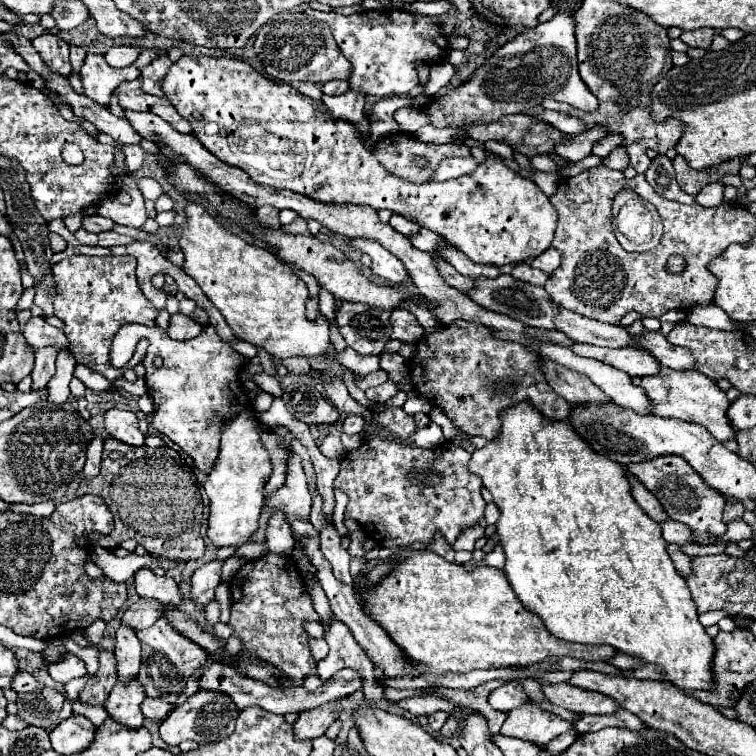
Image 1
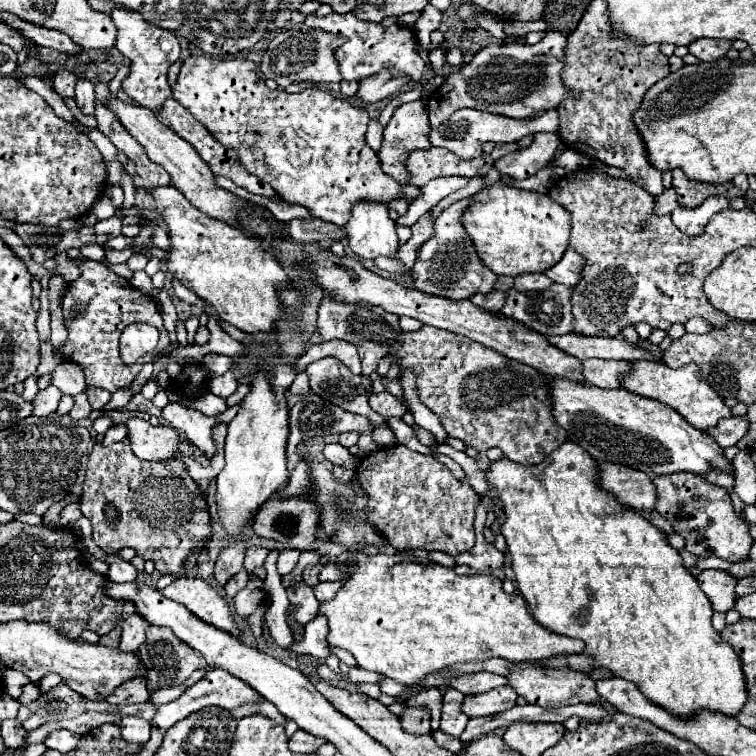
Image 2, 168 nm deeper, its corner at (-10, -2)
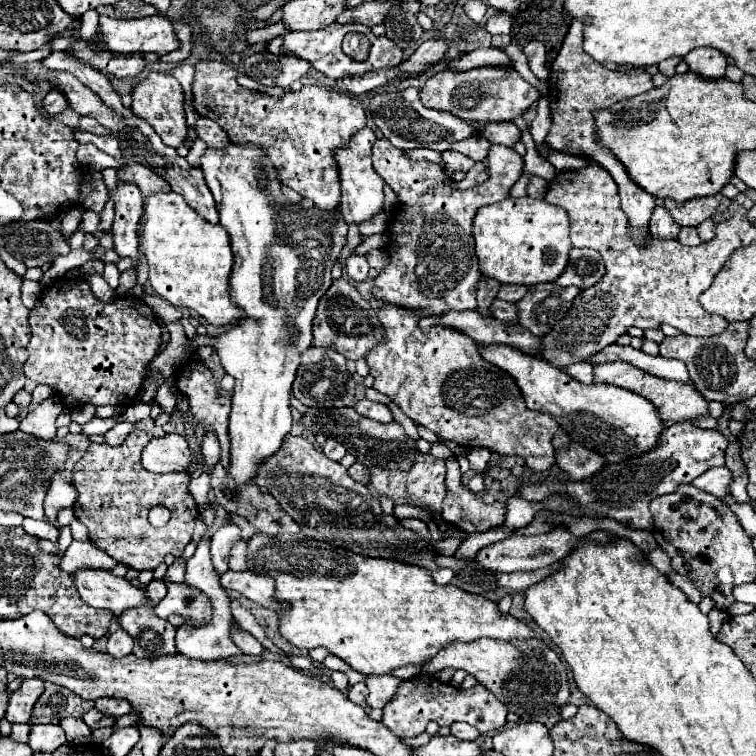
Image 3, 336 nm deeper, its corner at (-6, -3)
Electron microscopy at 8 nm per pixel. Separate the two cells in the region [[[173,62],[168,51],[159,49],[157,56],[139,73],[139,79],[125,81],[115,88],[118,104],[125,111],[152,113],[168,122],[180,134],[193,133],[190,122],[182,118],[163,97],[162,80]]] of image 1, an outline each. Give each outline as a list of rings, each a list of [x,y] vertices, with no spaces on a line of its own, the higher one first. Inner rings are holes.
[[[159,49],[157,56],[155,56],[152,62],[140,70],[139,79],[142,82],[142,92],[163,97],[161,89],[162,80],[166,72],[169,72],[172,64],[172,60],[168,57],[168,51],[165,49]]]
[[[135,79],[122,82],[115,88],[118,104],[123,110],[152,113],[160,116],[180,134],[193,133],[190,122],[178,114],[167,98],[142,92],[141,84],[140,79]]]

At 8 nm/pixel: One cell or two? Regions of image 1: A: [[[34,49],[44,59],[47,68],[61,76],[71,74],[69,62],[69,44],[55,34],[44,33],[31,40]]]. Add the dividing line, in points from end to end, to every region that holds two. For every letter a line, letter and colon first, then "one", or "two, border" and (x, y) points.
A: one

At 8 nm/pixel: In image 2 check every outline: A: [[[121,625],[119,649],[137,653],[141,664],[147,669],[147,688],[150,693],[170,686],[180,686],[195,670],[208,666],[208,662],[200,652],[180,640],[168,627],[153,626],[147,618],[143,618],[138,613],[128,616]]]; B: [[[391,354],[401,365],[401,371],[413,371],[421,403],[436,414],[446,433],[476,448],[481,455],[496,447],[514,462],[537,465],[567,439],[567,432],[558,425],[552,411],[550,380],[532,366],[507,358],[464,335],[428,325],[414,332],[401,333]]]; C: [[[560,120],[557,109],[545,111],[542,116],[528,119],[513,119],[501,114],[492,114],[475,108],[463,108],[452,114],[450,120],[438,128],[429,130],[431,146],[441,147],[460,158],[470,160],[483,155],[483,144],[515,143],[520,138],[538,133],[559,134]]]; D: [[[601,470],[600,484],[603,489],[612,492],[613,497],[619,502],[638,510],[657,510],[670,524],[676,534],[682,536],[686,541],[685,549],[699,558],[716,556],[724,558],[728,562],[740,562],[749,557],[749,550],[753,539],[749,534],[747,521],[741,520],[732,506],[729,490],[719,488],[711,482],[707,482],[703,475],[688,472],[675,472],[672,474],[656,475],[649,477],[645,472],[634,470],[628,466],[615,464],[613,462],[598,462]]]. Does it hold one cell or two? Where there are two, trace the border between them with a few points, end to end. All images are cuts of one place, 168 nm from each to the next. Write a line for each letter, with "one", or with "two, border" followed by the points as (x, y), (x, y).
A: two, border (151, 625), (144, 632), (145, 640), (138, 647), (137, 652)
B: one
C: one
D: two, border (651, 477), (650, 479), (656, 492), (655, 509)

